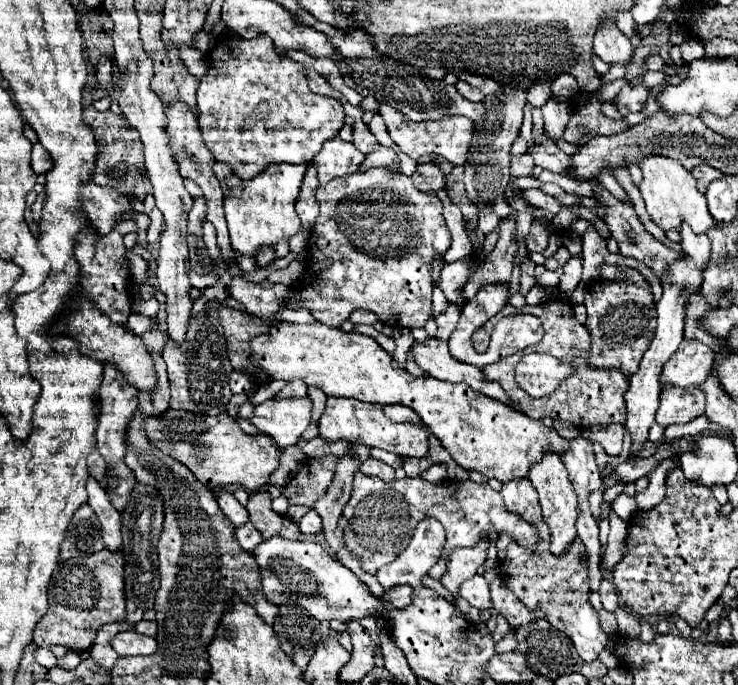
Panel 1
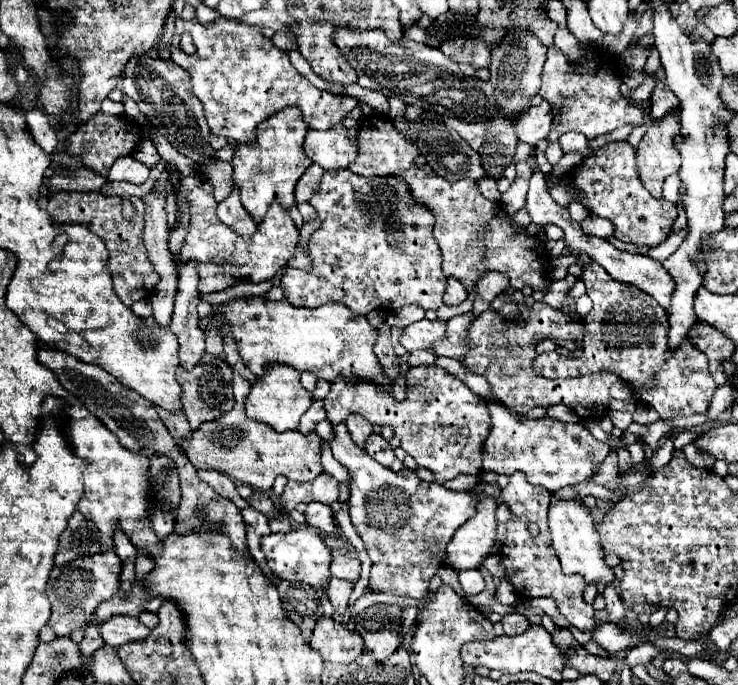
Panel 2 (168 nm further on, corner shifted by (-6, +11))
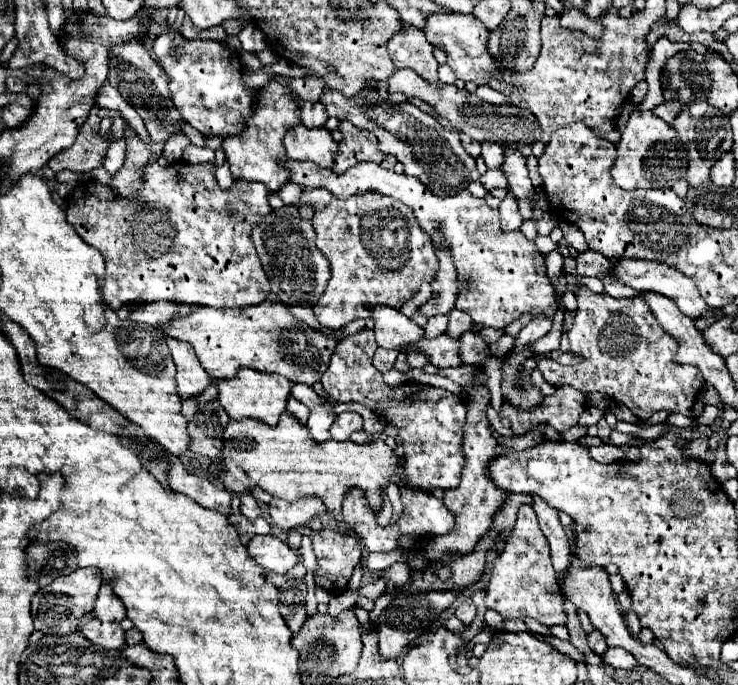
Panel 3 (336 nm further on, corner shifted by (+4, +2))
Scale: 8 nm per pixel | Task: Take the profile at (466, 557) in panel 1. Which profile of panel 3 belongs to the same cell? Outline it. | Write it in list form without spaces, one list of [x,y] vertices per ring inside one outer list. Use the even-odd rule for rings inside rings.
[[[478,375],[478,379],[466,387],[468,391],[468,417],[466,417],[466,441],[464,441],[464,453],[466,453],[466,469],[462,471],[462,481],[454,489],[444,491],[444,505],[450,507],[452,513],[456,513],[456,527],[446,537],[434,537],[434,541],[428,541],[422,545],[426,557],[430,561],[444,561],[444,557],[456,557],[456,555],[470,555],[478,541],[486,535],[486,531],[492,525],[492,515],[504,501],[504,491],[494,487],[490,477],[486,477],[486,461],[490,457],[496,457],[502,453],[502,447],[492,437],[488,429],[488,417],[486,417],[486,405],[490,403],[488,387],[486,387],[486,375]]]

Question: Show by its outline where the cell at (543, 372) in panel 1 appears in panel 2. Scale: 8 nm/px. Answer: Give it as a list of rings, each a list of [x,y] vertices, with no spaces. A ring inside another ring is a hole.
[[[596,262],[584,266],[582,282],[586,284],[586,294],[594,302],[594,308],[584,318],[582,354],[574,360],[564,358],[556,351],[540,354],[534,362],[534,370],[544,378],[574,378],[588,372],[616,372],[634,388],[652,384],[650,378],[652,372],[656,372],[656,386],[652,390],[648,388],[648,392],[640,398],[646,406],[654,408],[662,418],[706,412],[716,390],[708,370],[708,358],[694,348],[688,338],[680,342],[680,348],[668,352],[668,314],[664,308],[636,286],[612,280]]]

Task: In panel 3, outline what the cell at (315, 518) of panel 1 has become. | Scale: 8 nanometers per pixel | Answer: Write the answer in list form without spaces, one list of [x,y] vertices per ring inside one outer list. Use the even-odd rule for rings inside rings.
[[[304,527],[304,533],[310,535],[318,559],[316,583],[332,595],[344,593],[354,567],[362,559],[362,547],[358,539],[330,529],[314,531],[310,527]]]

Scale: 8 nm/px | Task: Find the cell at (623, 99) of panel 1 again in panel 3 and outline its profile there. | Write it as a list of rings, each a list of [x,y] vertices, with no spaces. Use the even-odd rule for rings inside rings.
[[[664,101],[664,103],[660,103],[658,107],[654,107],[652,111],[670,125],[670,123],[674,121],[674,117],[678,115],[678,103],[674,103],[674,101]]]

